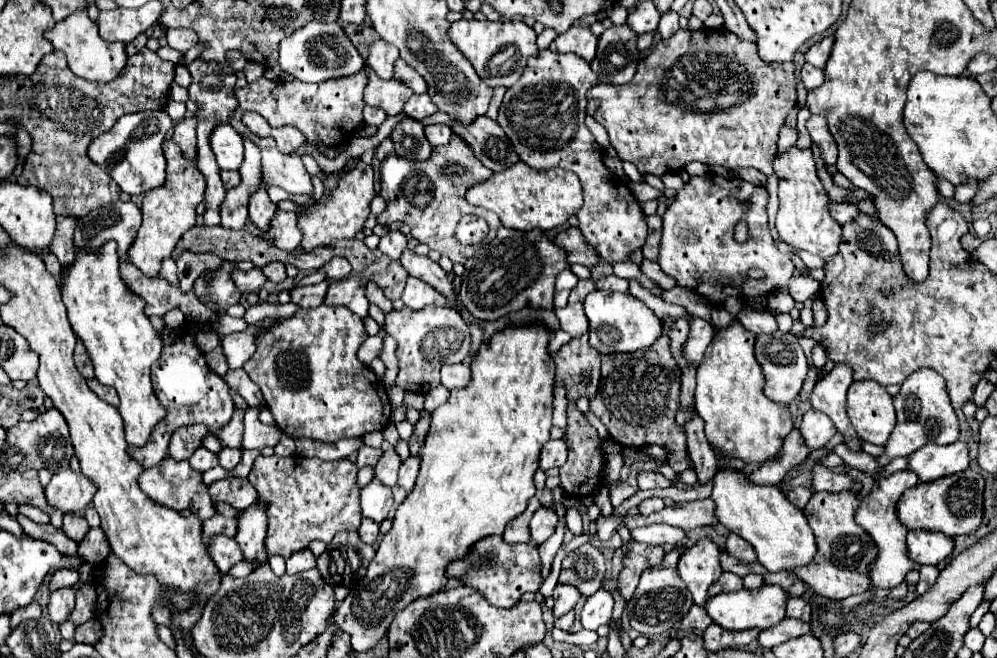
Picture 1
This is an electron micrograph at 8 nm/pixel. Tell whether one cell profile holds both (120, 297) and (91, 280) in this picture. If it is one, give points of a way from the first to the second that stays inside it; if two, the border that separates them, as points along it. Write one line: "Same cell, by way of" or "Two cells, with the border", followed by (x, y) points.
Same cell, by way of (113, 287)

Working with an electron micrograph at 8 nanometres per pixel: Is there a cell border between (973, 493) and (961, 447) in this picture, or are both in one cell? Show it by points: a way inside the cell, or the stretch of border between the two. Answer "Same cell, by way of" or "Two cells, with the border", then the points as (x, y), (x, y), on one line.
Two cells, with the border (920, 482), (928, 483), (931, 481), (935, 481), (935, 479), (946, 477), (947, 475), (960, 473), (961, 471), (964, 471), (965, 469), (969, 468)

